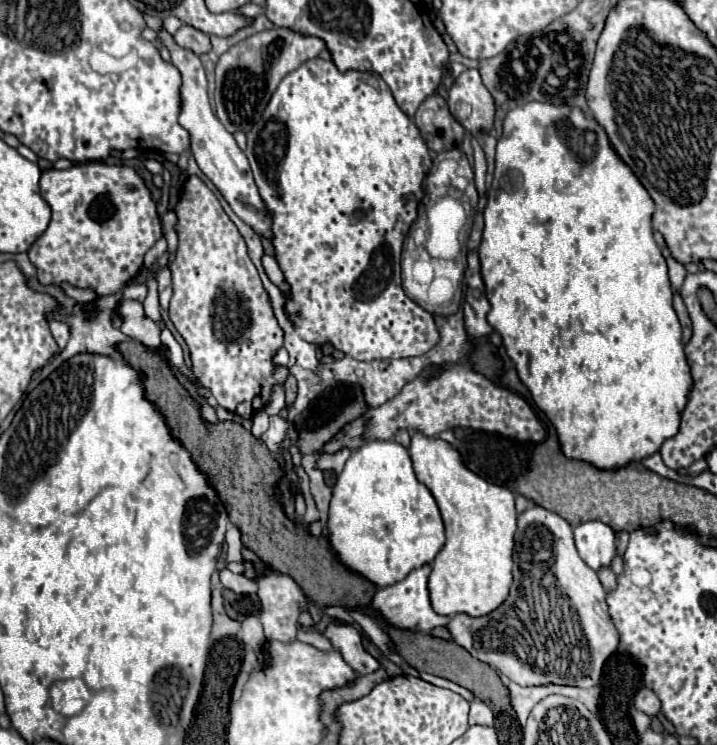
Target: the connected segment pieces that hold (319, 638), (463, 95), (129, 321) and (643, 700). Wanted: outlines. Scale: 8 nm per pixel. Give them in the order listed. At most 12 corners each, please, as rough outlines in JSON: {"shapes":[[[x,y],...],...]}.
{"shapes":[[[298,630],[298,640],[328,652],[332,646],[320,632]],[[476,70],[448,94],[452,116],[470,134],[492,128],[496,102]],[[122,300],[122,332],[148,348],[162,340],[140,302]],[[650,688],[638,690],[634,704],[648,716],[660,712],[660,698]]]}

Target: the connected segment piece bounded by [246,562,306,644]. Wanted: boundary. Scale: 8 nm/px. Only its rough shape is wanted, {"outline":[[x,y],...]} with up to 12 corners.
{"outline":[[290,576],[256,578],[266,638],[290,644],[306,596]]}

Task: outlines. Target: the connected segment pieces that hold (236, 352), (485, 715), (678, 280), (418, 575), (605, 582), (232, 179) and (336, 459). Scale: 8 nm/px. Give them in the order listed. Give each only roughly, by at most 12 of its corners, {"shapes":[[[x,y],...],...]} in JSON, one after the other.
{"shapes":[[[198,176],[176,206],[170,320],[198,394],[250,418],[286,368],[246,244]],[[470,702],[470,724],[494,724],[488,704]],[[668,258],[668,274],[672,288],[680,290],[686,268],[674,258]],[[430,564],[376,590],[372,610],[394,628],[446,626],[428,598]],[[600,568],[602,586],[616,588],[616,574],[610,568]],[[165,29],[182,76],[178,120],[198,168],[270,238],[248,160],[210,110],[206,74]],[[348,450],[318,456],[320,470],[342,472]]]}

